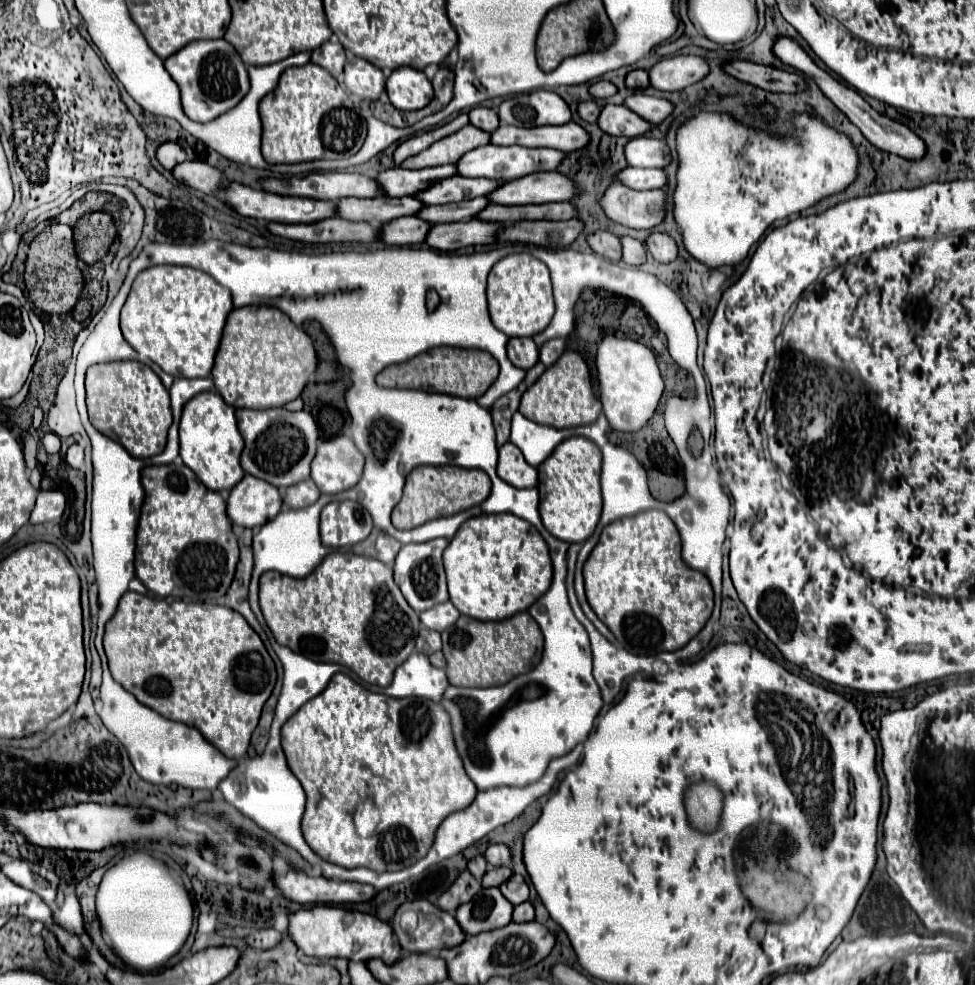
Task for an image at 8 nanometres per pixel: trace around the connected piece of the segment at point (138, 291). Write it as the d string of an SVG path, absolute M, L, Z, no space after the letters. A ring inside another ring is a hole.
M152 266L142 270L122 308L120 328L126 342L156 362L174 378L210 376L222 328L232 310L230 292L202 270L182 266Z

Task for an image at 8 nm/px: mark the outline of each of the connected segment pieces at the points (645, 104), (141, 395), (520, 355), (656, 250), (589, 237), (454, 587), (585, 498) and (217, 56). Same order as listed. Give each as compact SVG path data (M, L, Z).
M632 94L632 96L628 96L626 102L624 102L624 106L628 106L630 110L634 110L640 118L644 118L650 124L662 122L672 112L672 104L668 100L654 98L654 96L644 96L644 94Z
M124 360L90 366L86 372L86 406L92 426L122 444L132 456L150 458L164 450L172 424L170 396L160 378L146 364Z
M510 338L508 340L508 358L518 368L532 368L538 362L538 346L532 338Z
M652 232L646 238L646 250L658 262L672 262L676 258L676 254L678 254L676 242L668 234L662 234L662 232Z
M596 230L596 232L592 232L592 234L586 234L586 242L588 242L588 246L590 246L596 254L600 254L600 256L604 256L604 258L608 258L608 260L618 262L618 260L622 258L620 240L618 240L618 236L614 236L612 232Z
M480 514L466 520L444 550L450 602L476 620L504 620L528 610L552 582L552 562L540 532L514 514Z
M572 436L560 442L554 452L538 466L540 518L546 530L558 540L584 542L594 532L602 510L600 464L602 454L598 446L584 436Z
M194 40L178 54L164 60L164 66L182 94L182 110L194 122L210 122L232 110L248 92L248 74L240 54L226 40Z

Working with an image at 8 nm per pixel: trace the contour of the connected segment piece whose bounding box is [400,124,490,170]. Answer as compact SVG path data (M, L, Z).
M468 124L462 130L434 142L430 148L426 148L424 152L406 158L406 162L402 162L402 168L428 168L428 166L442 166L442 164L456 164L458 158L462 154L466 154L468 150L474 150L478 146L484 146L490 142L490 134Z

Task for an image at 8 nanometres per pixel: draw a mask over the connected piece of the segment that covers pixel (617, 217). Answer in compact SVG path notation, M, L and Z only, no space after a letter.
M614 184L600 198L600 208L610 220L622 226L650 230L664 218L664 192L662 190L638 192Z

